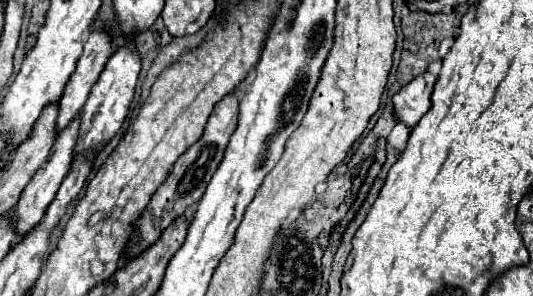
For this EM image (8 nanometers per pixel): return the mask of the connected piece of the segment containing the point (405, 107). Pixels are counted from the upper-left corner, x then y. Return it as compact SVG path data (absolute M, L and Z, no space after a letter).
M425 72L421 76L413 78L407 86L403 86L393 96L393 106L395 106L397 122L403 122L409 128L415 128L417 122L431 108L433 86L435 86L435 76L431 72Z

